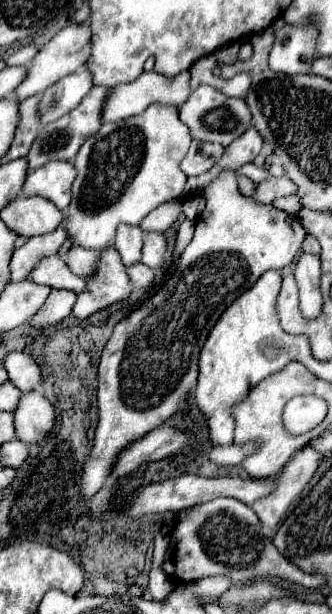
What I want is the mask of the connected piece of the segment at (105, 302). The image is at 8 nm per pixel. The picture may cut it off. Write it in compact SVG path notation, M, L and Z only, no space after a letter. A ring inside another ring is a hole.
M116 249L104 251L100 257L100 271L86 281L88 291L84 291L84 295L78 295L72 315L76 319L86 319L100 309L128 299L132 293L132 283L124 269L126 267L120 261Z

